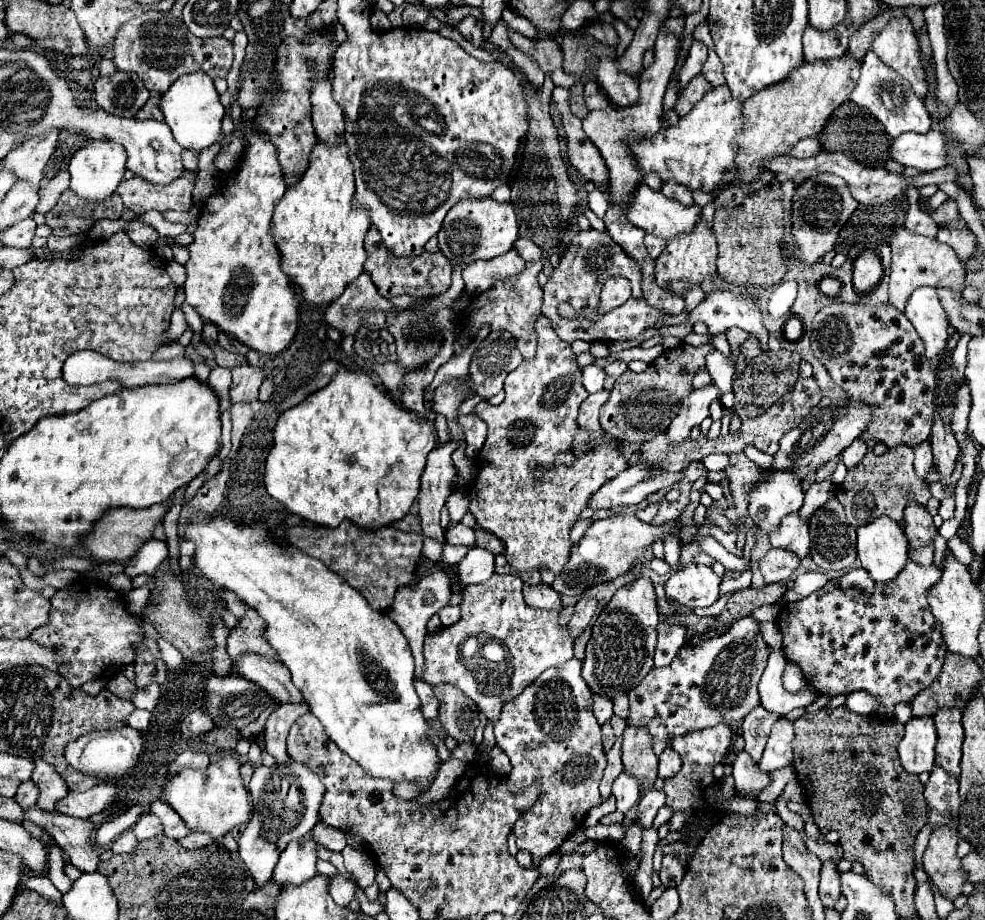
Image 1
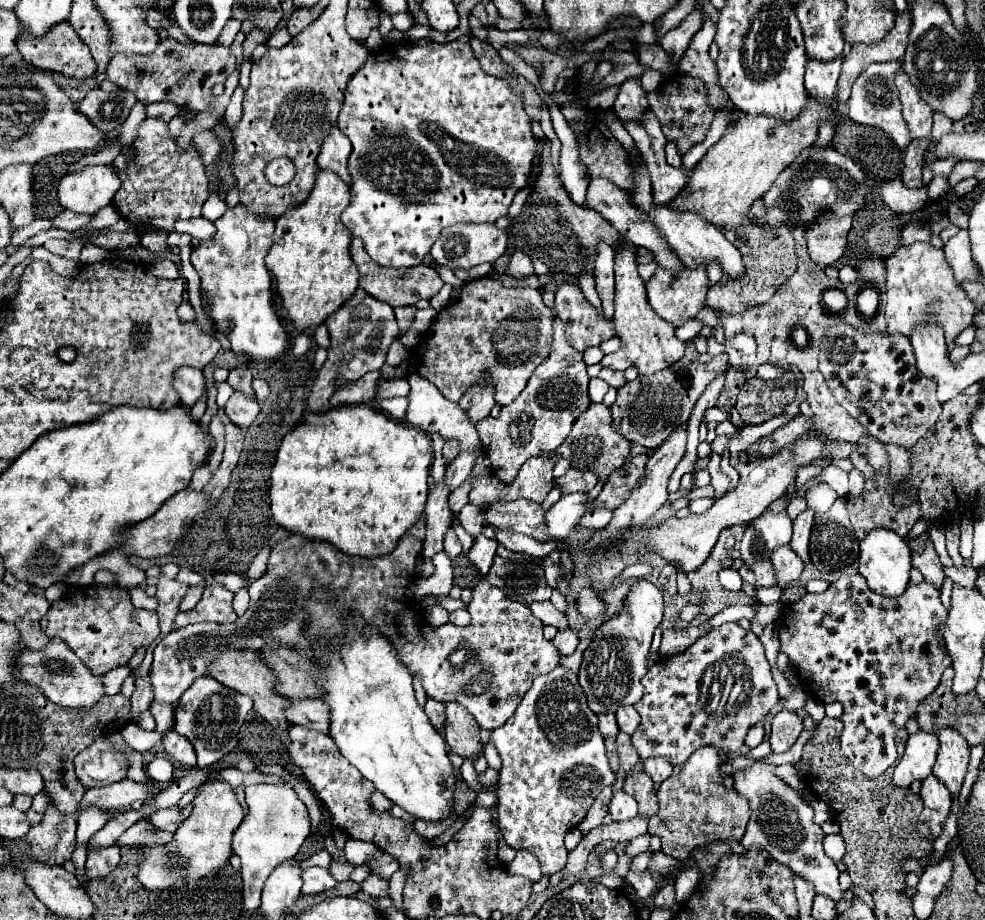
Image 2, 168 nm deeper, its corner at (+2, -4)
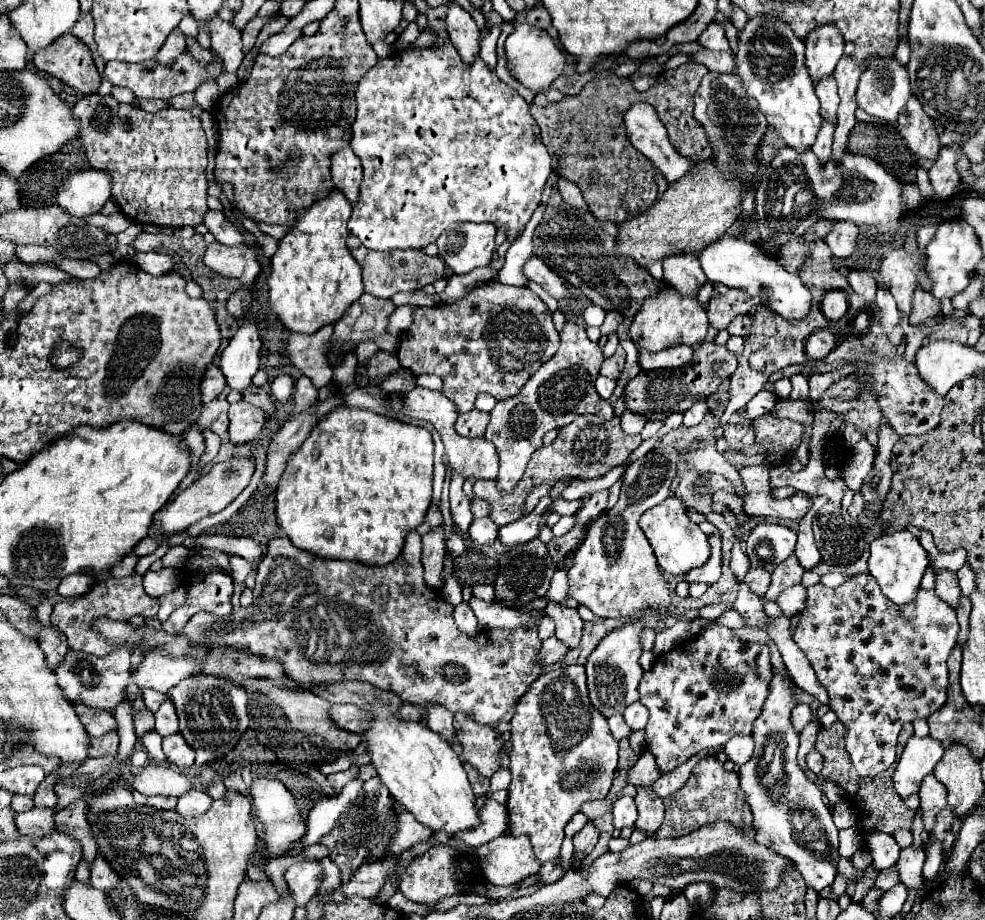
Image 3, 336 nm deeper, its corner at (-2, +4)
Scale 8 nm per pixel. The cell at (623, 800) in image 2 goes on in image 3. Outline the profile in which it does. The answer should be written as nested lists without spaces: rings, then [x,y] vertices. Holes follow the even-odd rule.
[[[618,797],[616,803],[612,805],[612,817],[614,817],[614,827],[622,829],[628,825],[634,825],[636,821],[636,801],[634,797]]]

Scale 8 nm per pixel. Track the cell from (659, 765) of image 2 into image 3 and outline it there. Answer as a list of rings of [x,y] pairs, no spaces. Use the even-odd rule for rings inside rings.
[[[644,751],[638,759],[638,763],[630,769],[628,773],[628,783],[632,785],[652,785],[658,777],[660,777],[660,769],[656,765],[654,755],[650,755],[650,751]]]

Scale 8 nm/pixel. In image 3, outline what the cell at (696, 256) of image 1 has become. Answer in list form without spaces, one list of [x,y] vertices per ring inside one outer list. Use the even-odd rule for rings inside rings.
[[[662,281],[662,285],[650,295],[642,309],[636,313],[632,325],[630,325],[630,337],[644,345],[648,351],[662,351],[670,345],[686,343],[686,345],[696,345],[704,341],[708,331],[708,317],[704,305],[698,301],[698,295],[680,295],[672,285]]]

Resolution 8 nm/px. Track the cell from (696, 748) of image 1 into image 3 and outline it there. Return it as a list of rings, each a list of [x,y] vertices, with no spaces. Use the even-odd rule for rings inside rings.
[[[714,755],[702,757],[696,763],[696,767],[692,769],[692,775],[686,781],[686,785],[680,791],[676,791],[674,795],[666,797],[664,805],[666,805],[666,815],[664,815],[664,821],[658,829],[658,833],[654,835],[658,839],[660,837],[684,837],[684,835],[690,835],[692,831],[696,831],[698,827],[716,823],[716,821],[728,821],[742,829],[752,827],[752,813],[742,795],[736,771],[726,771],[724,765]]]

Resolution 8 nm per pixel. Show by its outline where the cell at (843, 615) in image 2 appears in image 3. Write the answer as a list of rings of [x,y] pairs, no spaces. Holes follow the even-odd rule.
[[[868,573],[852,575],[836,589],[828,589],[822,583],[808,587],[806,607],[800,611],[794,643],[804,651],[818,681],[826,687],[830,709],[846,727],[846,751],[862,777],[880,775],[896,761],[896,739],[902,723],[916,717],[926,719],[946,703],[946,659],[958,643],[958,633],[956,611],[928,589],[918,589],[916,599],[908,605],[894,605],[878,591],[878,583]]]

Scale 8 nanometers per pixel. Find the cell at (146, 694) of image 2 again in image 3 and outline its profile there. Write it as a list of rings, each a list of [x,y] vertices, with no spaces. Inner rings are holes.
[[[140,709],[140,711],[134,711],[132,713],[132,721],[134,721],[134,729],[136,729],[136,735],[142,737],[142,733],[154,729],[154,715],[146,709]]]

